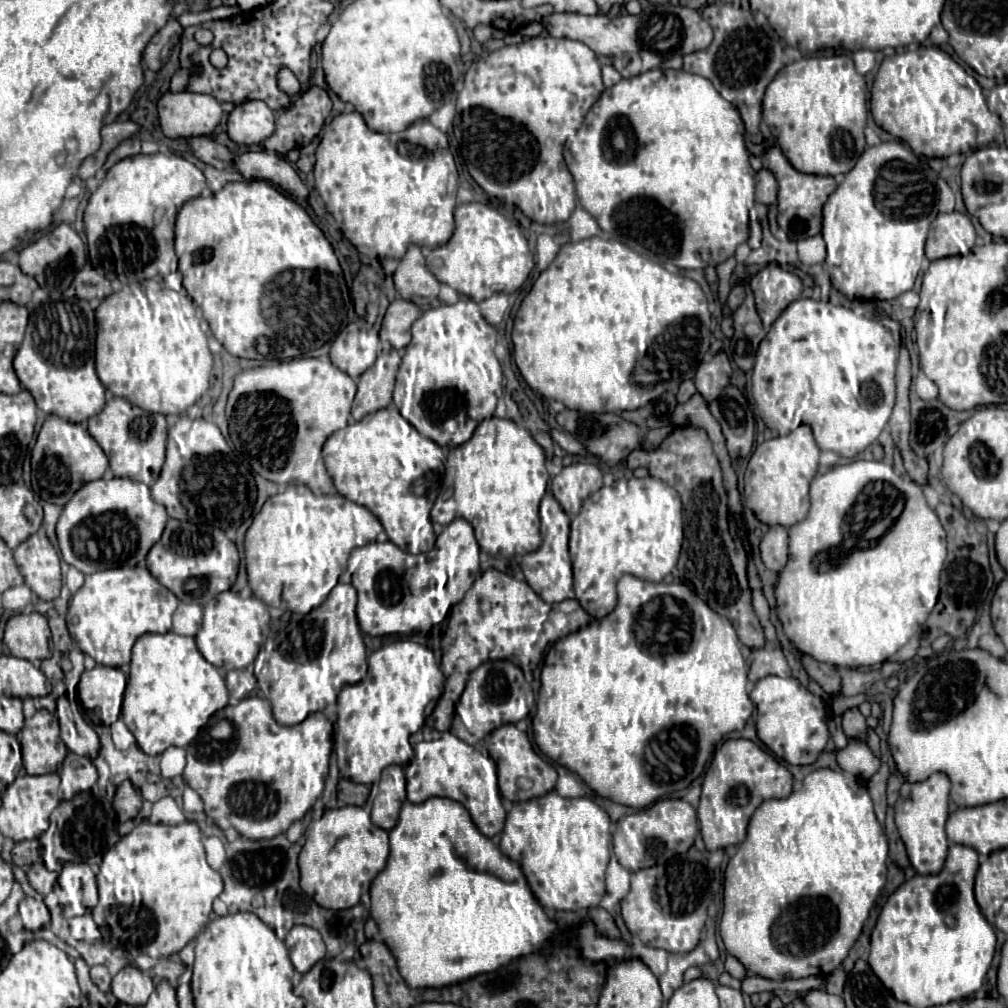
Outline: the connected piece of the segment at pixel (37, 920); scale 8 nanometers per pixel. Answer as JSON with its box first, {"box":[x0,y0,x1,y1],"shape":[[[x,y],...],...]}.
{"box":[18,896,50,930],"shape":[[[28,896],[20,902],[18,914],[20,914],[26,930],[40,930],[42,926],[46,926],[50,922],[50,912],[48,912],[46,904],[32,896]]]}

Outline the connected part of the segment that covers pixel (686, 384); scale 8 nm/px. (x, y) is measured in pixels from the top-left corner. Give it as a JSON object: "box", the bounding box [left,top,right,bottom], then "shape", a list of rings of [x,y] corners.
{"box":[676,380,696,403],"shape":[[[692,380],[683,381],[676,396],[677,402],[684,403],[688,401],[696,392],[696,386]]]}

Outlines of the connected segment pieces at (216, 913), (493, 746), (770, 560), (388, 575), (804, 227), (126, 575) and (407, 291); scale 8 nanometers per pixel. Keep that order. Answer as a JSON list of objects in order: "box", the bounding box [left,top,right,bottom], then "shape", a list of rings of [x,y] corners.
[{"box":[206,895,238,926],"shape":[[[220,895],[214,900],[212,904],[212,912],[210,916],[208,916],[208,922],[206,922],[206,926],[210,924],[210,922],[214,922],[214,920],[218,920],[218,918],[222,918],[222,916],[228,916],[228,914],[238,914],[238,910],[230,910],[222,900],[220,900]]]},{"box":[484,724,558,802],"shape":[[[504,724],[502,728],[496,728],[485,738],[484,745],[491,758],[494,758],[496,766],[498,766],[498,788],[500,788],[502,798],[506,798],[510,802],[522,800],[522,796],[518,796],[518,786],[516,786],[516,780],[520,776],[526,776],[526,778],[530,778],[534,782],[532,790],[524,792],[524,800],[528,800],[532,796],[542,796],[542,794],[554,790],[556,776],[558,776],[556,770],[541,755],[532,750],[532,744],[530,744],[528,736],[524,732],[520,732],[514,724]]]},{"box":[760,526,788,574],"shape":[[[772,526],[760,542],[760,556],[768,570],[780,574],[788,560],[788,530],[782,526]]]},{"box":[352,518,480,637],"shape":[[[456,518],[448,526],[444,526],[435,542],[434,548],[424,554],[413,555],[408,552],[402,552],[396,544],[392,542],[372,542],[366,546],[366,556],[360,562],[358,570],[352,574],[352,586],[358,592],[358,624],[360,630],[365,635],[371,637],[388,636],[397,634],[408,636],[419,632],[427,634],[433,626],[440,624],[450,613],[450,609],[460,602],[465,594],[474,584],[474,580],[480,576],[480,548],[474,538],[474,528],[462,520]]]},{"box":[762,146,837,240],"shape":[[[772,146],[762,154],[762,164],[774,174],[778,182],[778,226],[792,240],[802,240],[820,234],[822,206],[834,192],[834,188],[837,188],[836,180],[832,176],[810,176],[794,170],[778,146]]]},{"box":[68,566,178,668],"shape":[[[122,566],[100,570],[86,576],[84,586],[72,596],[68,608],[68,630],[76,638],[80,650],[92,656],[98,664],[120,668],[130,664],[130,650],[146,632],[168,632],[172,628],[172,614],[178,598],[164,588],[142,566]]]},{"box":[394,244,440,302],"shape":[[[412,244],[408,248],[408,252],[404,254],[404,258],[400,260],[400,264],[394,272],[394,284],[404,300],[424,298],[424,300],[434,302],[438,298],[438,290],[440,290],[440,282],[426,268],[420,246],[416,246],[416,244]]]}]

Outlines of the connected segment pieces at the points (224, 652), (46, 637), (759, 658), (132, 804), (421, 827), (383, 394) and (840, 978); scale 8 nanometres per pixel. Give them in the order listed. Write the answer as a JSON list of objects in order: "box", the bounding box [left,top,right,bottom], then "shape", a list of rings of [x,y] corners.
[{"box":[196,590,266,670],"shape":[[[232,590],[218,594],[214,600],[210,600],[210,604],[204,606],[204,620],[196,634],[198,650],[210,664],[224,670],[238,670],[250,666],[262,644],[260,620],[266,620],[266,614],[266,604],[256,596],[240,598]]]},{"box":[4,612,50,662],"shape":[[[38,612],[12,616],[4,630],[4,644],[12,656],[30,662],[50,658],[50,628],[46,616]]]},{"box":[748,644,790,682],"shape":[[[766,644],[764,648],[756,648],[750,652],[748,656],[748,680],[750,682],[758,682],[764,676],[790,676],[790,668],[786,664],[786,658],[782,654],[782,650],[774,648],[772,644]]]},{"box":[114,780,142,822],"shape":[[[128,780],[122,782],[116,790],[116,796],[114,796],[114,810],[118,814],[118,820],[126,822],[126,820],[136,818],[140,808],[142,808],[140,792]]]},{"box":[370,798,558,988],"shape":[[[430,798],[422,804],[412,804],[412,802],[404,802],[402,810],[400,810],[400,820],[398,824],[390,830],[390,856],[386,862],[386,868],[376,876],[376,880],[372,882],[370,888],[370,896],[372,896],[372,906],[370,906],[370,916],[376,920],[378,928],[380,928],[380,936],[386,942],[386,946],[390,948],[390,952],[396,958],[398,970],[402,974],[402,978],[406,980],[406,984],[410,988],[442,988],[448,984],[456,984],[462,980],[468,980],[470,976],[478,976],[484,972],[492,972],[504,964],[508,964],[512,958],[524,956],[528,952],[538,950],[548,938],[552,938],[558,930],[558,924],[552,922],[548,918],[548,914],[544,912],[544,908],[538,904],[538,900],[534,898],[534,894],[530,892],[521,868],[518,868],[516,862],[512,862],[510,858],[506,858],[490,838],[482,836],[478,832],[478,828],[474,826],[472,818],[467,810],[459,802],[446,800],[446,798]]]},{"box":[352,348,400,420],"shape":[[[394,348],[384,350],[376,358],[376,364],[360,376],[358,392],[352,404],[354,420],[364,418],[366,414],[374,414],[392,402],[392,390],[398,366],[400,366],[400,354]]]},{"box":[826,970,846,994],"shape":[[[842,970],[832,972],[832,974],[826,978],[826,988],[828,988],[828,992],[830,992],[830,994],[842,994],[844,980],[846,980],[846,976],[844,976]]]}]

